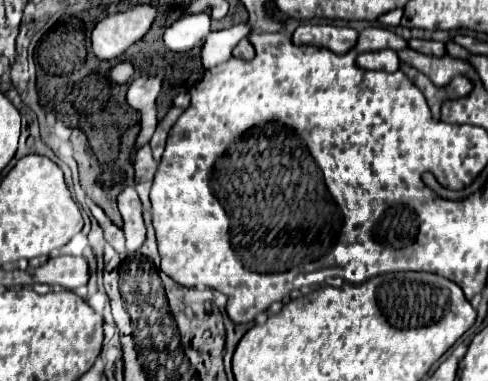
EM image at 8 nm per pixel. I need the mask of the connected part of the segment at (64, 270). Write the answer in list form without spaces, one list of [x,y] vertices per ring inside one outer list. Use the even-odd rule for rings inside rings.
[[[64,255],[49,258],[35,270],[25,272],[25,284],[43,282],[49,286],[63,286],[67,290],[85,286],[89,282],[89,266],[83,256]]]

